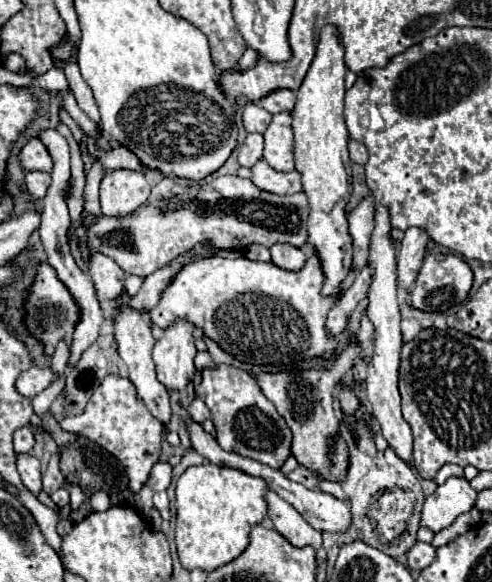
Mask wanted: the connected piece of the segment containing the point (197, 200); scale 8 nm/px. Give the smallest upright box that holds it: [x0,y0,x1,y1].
[67,175,309,277]

